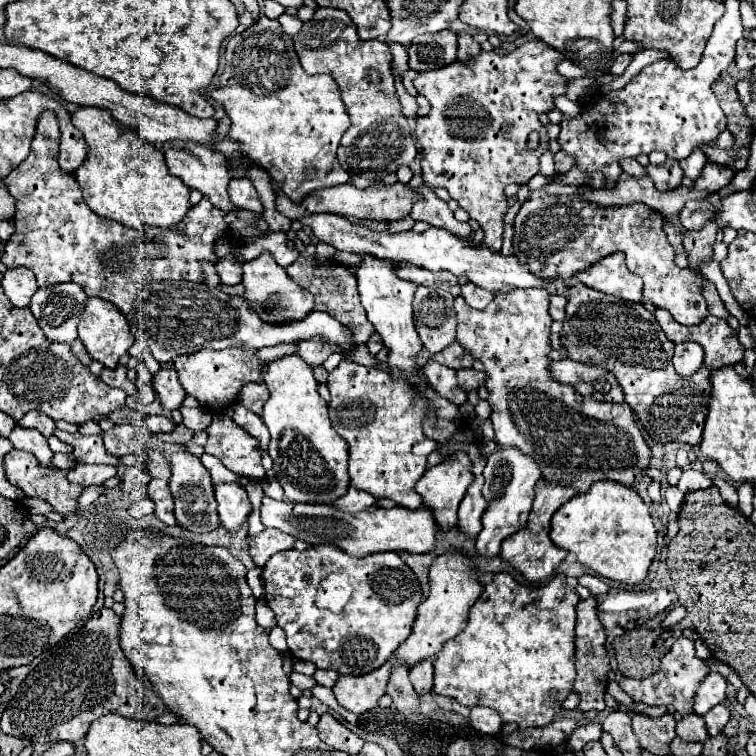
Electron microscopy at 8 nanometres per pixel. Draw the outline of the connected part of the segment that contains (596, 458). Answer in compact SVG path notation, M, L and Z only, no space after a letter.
M401 264L397 274L429 288L437 284L453 294L457 342L485 366L491 422L499 446L521 448L539 464L545 482L571 486L579 494L599 480L635 486L645 476L653 456L635 424L633 410L613 412L617 404L583 398L573 384L561 384L549 376L553 318L549 316L549 294L545 290L499 292L485 310L475 310L461 300L461 284L451 272L433 274L413 264Z

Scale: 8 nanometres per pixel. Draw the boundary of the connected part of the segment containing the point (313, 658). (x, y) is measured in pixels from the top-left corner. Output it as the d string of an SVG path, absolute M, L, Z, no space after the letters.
M311 546L303 552L283 550L271 556L263 568L265 602L275 612L277 624L287 634L287 646L297 660L309 660L317 668L361 676L379 668L409 638L417 608L423 602L415 572L397 552L353 558L337 546Z

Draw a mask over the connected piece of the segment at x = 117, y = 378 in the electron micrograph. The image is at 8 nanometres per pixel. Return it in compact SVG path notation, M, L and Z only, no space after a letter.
M117 366L117 368L113 368L113 370L105 368L105 370L101 372L101 380L103 380L105 384L109 384L109 386L123 388L129 396L131 396L131 394L137 394L137 382L131 382L131 380L127 378L127 368L125 368L125 366Z

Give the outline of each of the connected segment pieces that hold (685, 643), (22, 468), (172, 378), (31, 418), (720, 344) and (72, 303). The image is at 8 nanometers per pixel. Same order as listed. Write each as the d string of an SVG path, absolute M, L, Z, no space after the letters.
M679 638L665 654L665 658L661 660L661 668L653 676L643 680L633 680L621 676L621 672L615 670L615 680L621 686L621 690L627 692L635 702L645 702L651 706L673 706L681 716L687 716L693 712L693 694L705 674L707 674L707 664L695 656L693 640Z
M11 450L9 454L5 454L3 464L5 464L5 472L7 472L9 482L15 484L15 486L19 486L27 496L37 496L37 498L49 502L49 504L51 504L59 514L63 514L63 516L71 514L71 512L77 508L77 498L81 496L81 486L67 482L67 478L65 478L67 470L59 470L59 472L53 470L53 472L51 472L51 470L43 468L43 466L35 460L33 454L23 452L23 450Z
M161 368L153 376L153 386L155 386L155 392L165 410L175 410L181 406L181 402L185 398L185 390L181 388L181 384L177 380L175 368Z
M37 410L27 412L17 424L25 426L25 428L35 428L35 430L43 432L43 436L51 436L53 430L55 430L55 422L49 416L45 416L43 412L37 412Z
M657 308L655 320L661 324L669 340L675 344L679 342L699 342L705 350L705 368L719 370L723 366L733 366L743 360L745 348L737 340L737 332L733 332L727 324L727 320L707 316L697 326L681 326L673 320L673 316L667 310Z
M51 284L35 292L29 308L47 340L71 344L77 338L77 324L87 298L79 284Z

